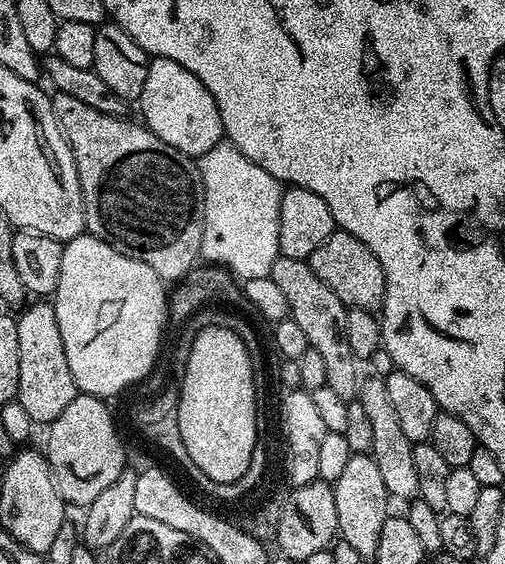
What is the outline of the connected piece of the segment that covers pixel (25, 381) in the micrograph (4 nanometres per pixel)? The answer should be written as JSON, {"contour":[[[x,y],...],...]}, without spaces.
{"contour":[[[40,299],[37,305],[29,304],[24,314],[16,317],[18,327],[18,391],[16,400],[30,415],[33,423],[50,423],[70,407],[78,395],[74,375],[70,375],[70,363],[66,363],[66,347],[56,322],[56,306]]]}

